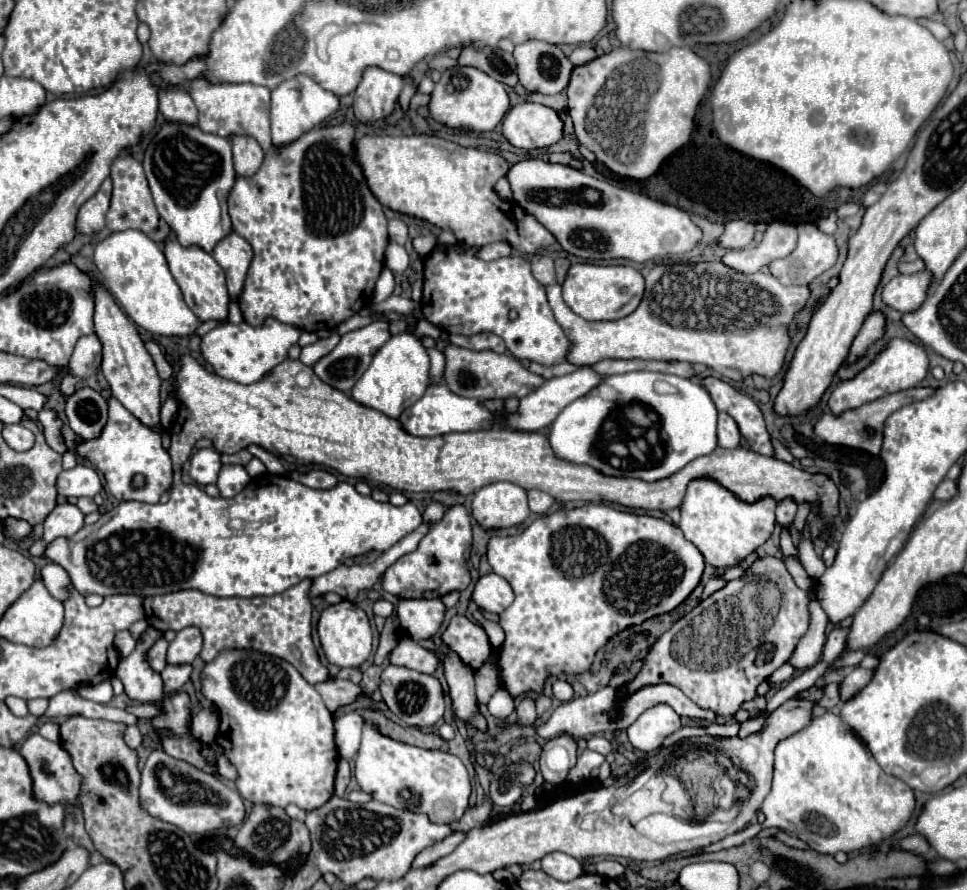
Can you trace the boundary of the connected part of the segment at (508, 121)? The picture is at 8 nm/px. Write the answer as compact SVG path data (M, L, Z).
M520 103L504 115L502 133L514 147L550 147L564 137L564 121L552 107Z

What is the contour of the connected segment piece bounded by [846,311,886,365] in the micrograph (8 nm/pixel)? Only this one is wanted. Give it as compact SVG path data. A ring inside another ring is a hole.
M872 311L866 317L864 325L860 327L856 339L852 341L852 347L850 347L848 357L846 357L846 365L852 365L860 357L864 357L868 353L868 349L872 347L872 343L882 339L884 333L886 333L886 315L882 311Z

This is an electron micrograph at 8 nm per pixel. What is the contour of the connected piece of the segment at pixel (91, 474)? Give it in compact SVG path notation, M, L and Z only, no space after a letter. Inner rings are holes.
M76 465L70 471L62 471L56 481L58 493L62 497L94 497L100 493L102 483L98 473L88 465Z

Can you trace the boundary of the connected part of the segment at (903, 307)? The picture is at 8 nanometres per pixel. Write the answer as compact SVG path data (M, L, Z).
M920 271L914 275L898 275L894 277L882 291L884 303L902 313L916 311L928 297L928 289L932 285L932 273Z

